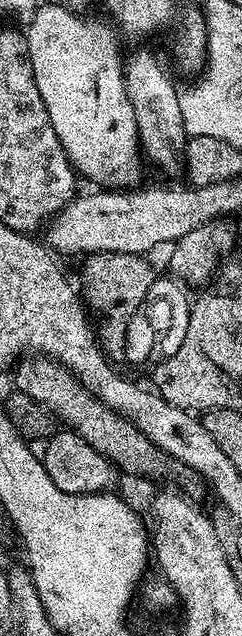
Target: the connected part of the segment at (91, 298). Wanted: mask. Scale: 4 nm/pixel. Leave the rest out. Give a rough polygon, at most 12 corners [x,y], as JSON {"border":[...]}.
{"border":[[90,252],[81,297],[122,330],[157,273],[139,254]]}

